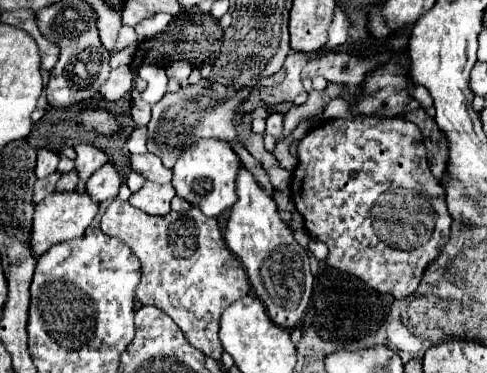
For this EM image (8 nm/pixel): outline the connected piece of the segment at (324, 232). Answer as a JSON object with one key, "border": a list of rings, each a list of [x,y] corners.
{"border":[[[401,116],[321,120],[299,140],[297,154],[299,166],[293,172],[291,196],[297,212],[305,220],[309,236],[329,246],[327,264],[361,278],[373,290],[391,294],[393,298],[413,294],[423,270],[445,246],[453,222],[445,206],[445,186],[441,186],[429,170],[421,130]]]}

